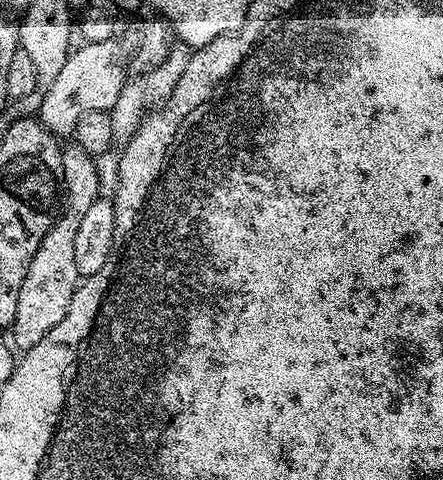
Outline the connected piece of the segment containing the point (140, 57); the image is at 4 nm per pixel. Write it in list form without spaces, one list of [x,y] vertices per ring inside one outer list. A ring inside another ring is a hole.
[[[151,18],[140,19],[133,27],[125,26],[115,39],[84,43],[69,54],[54,85],[47,90],[38,112],[40,124],[51,135],[71,136],[78,121],[91,111],[111,112],[114,101],[118,101],[118,97],[124,93],[124,67],[128,71],[140,71],[143,67],[158,66],[167,57],[172,41],[174,43],[174,32],[167,19]]]

